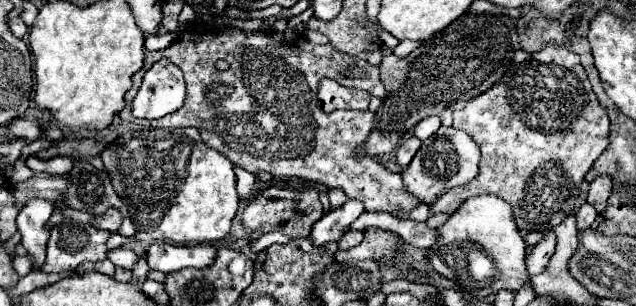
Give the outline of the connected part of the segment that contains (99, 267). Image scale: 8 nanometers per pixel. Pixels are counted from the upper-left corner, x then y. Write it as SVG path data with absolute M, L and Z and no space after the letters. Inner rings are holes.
M105 259L105 261L97 261L97 263L85 263L85 265L81 265L81 269L77 269L75 273L87 273L87 271L97 271L97 273L103 273L103 275L113 275L115 273L115 265L109 261L109 259Z

